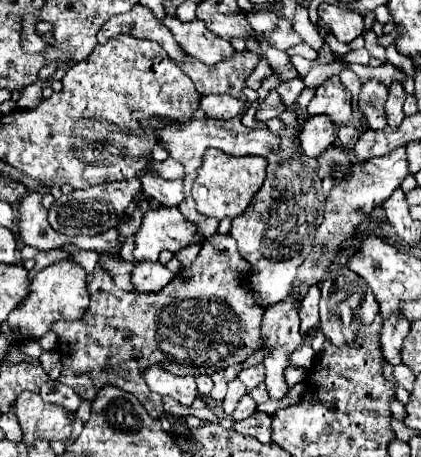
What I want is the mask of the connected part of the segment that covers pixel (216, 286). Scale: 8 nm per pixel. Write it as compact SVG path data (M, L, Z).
M213 235L201 243L201 251L189 267L181 267L173 281L161 289L161 293L139 295L121 291L109 273L105 273L99 265L93 275L87 275L91 305L79 321L57 321L53 331L59 337L59 353L63 361L63 369L59 375L59 383L69 385L81 399L93 401L97 391L103 385L117 385L133 393L147 413L155 419L163 415L159 397L147 399L145 403L145 381L141 375L141 367L161 365L163 369L175 375L213 375L217 369L231 367L235 363L243 363L255 349L263 347L261 339L261 319L263 307L259 307L253 299L253 293L241 285L243 273L249 269L247 261L237 253L237 243L231 235Z

